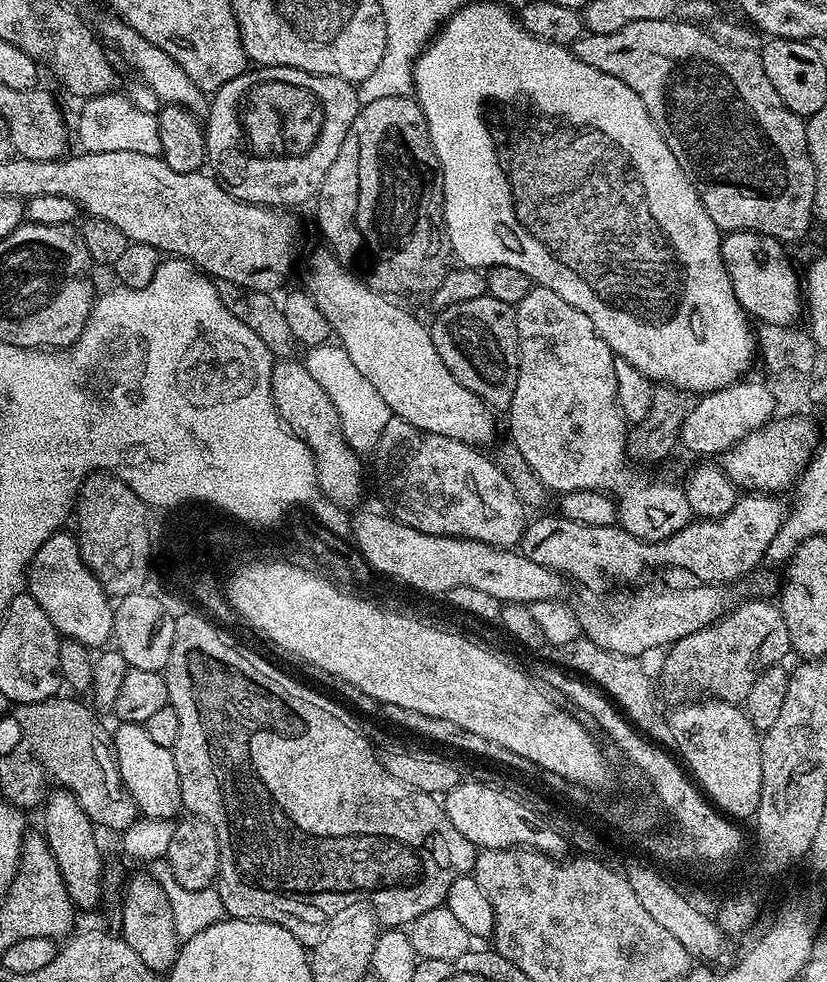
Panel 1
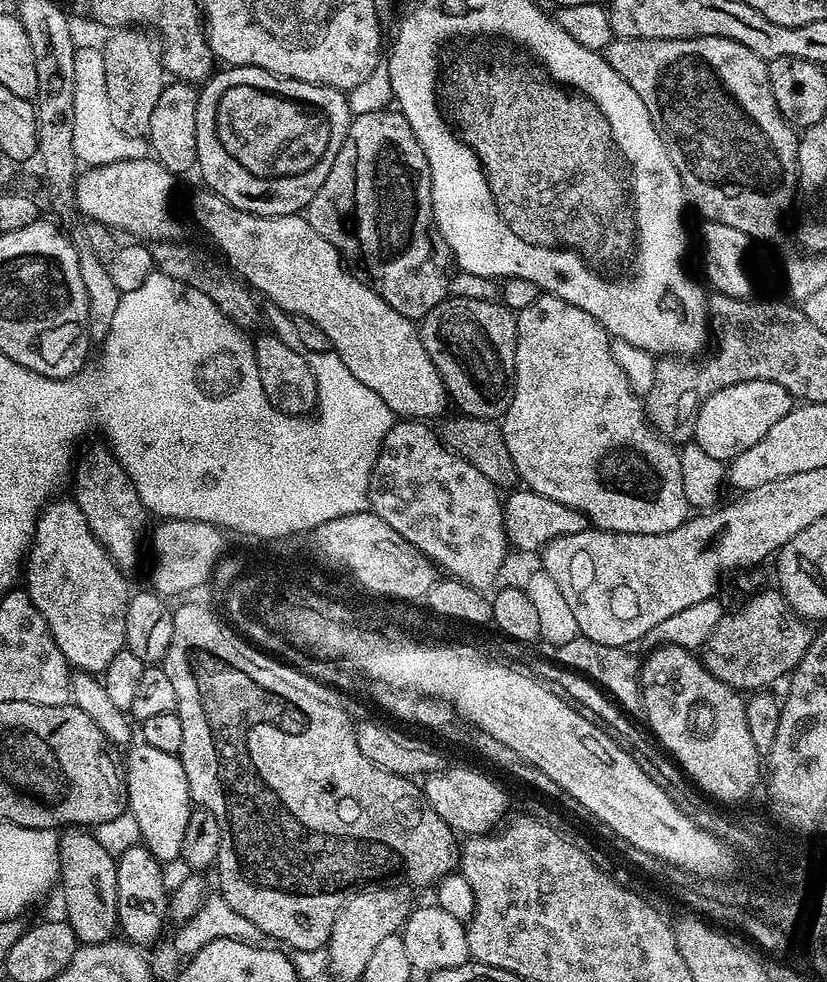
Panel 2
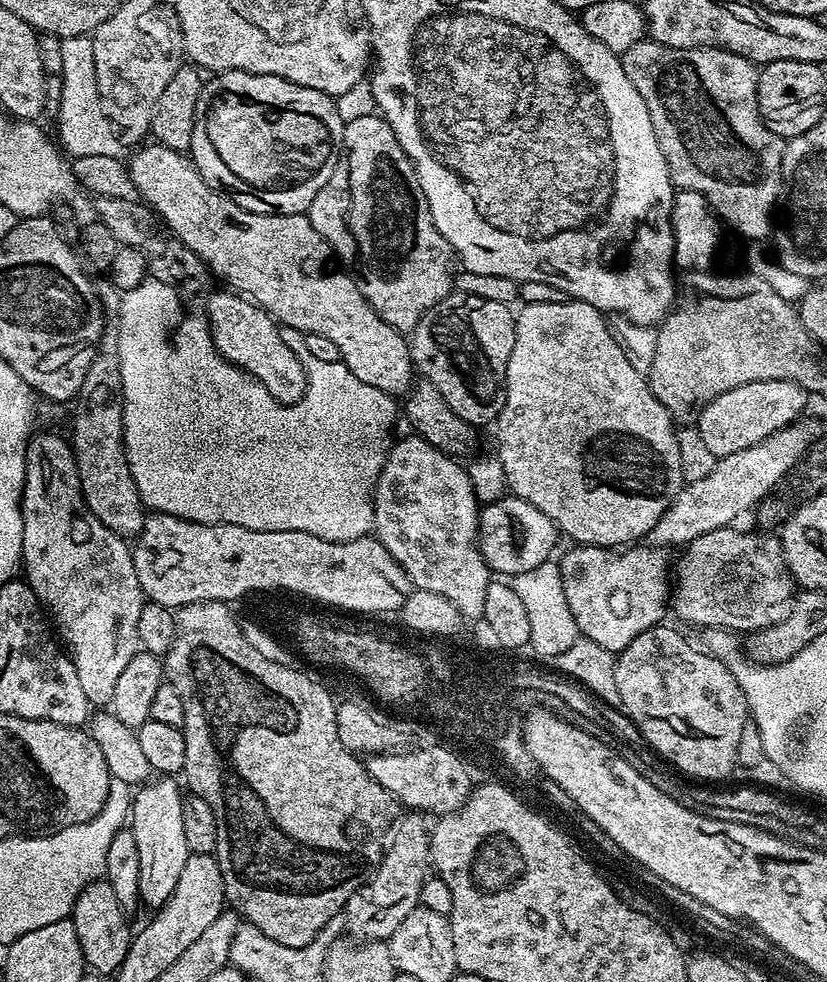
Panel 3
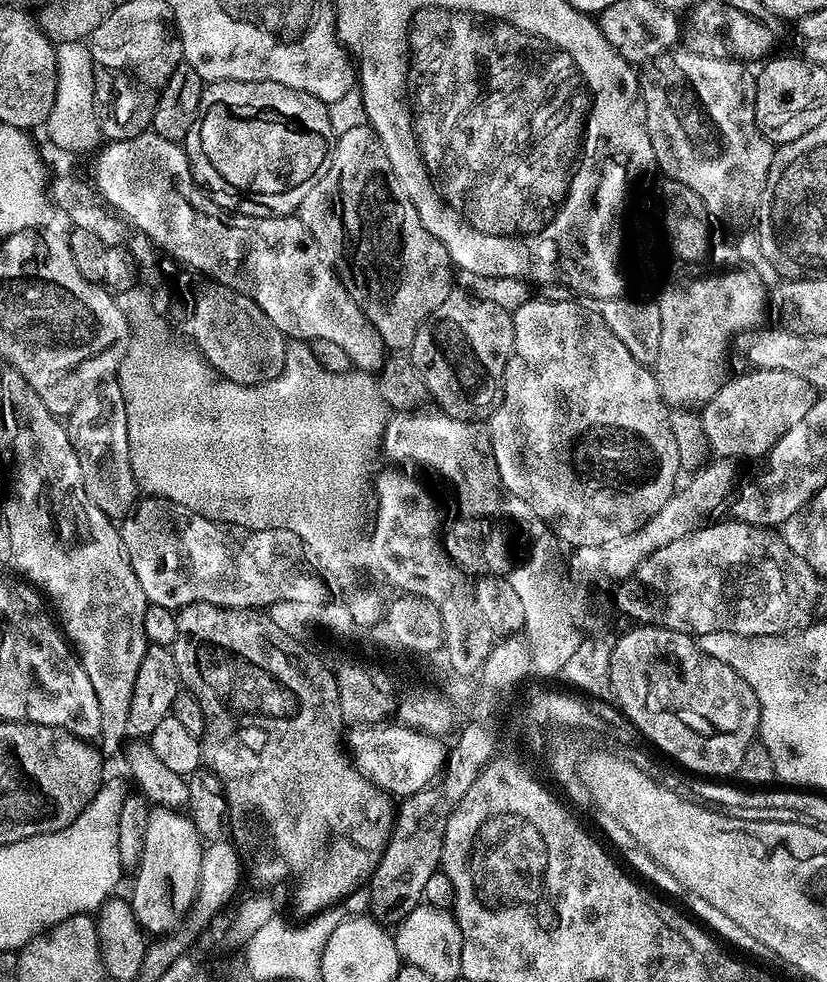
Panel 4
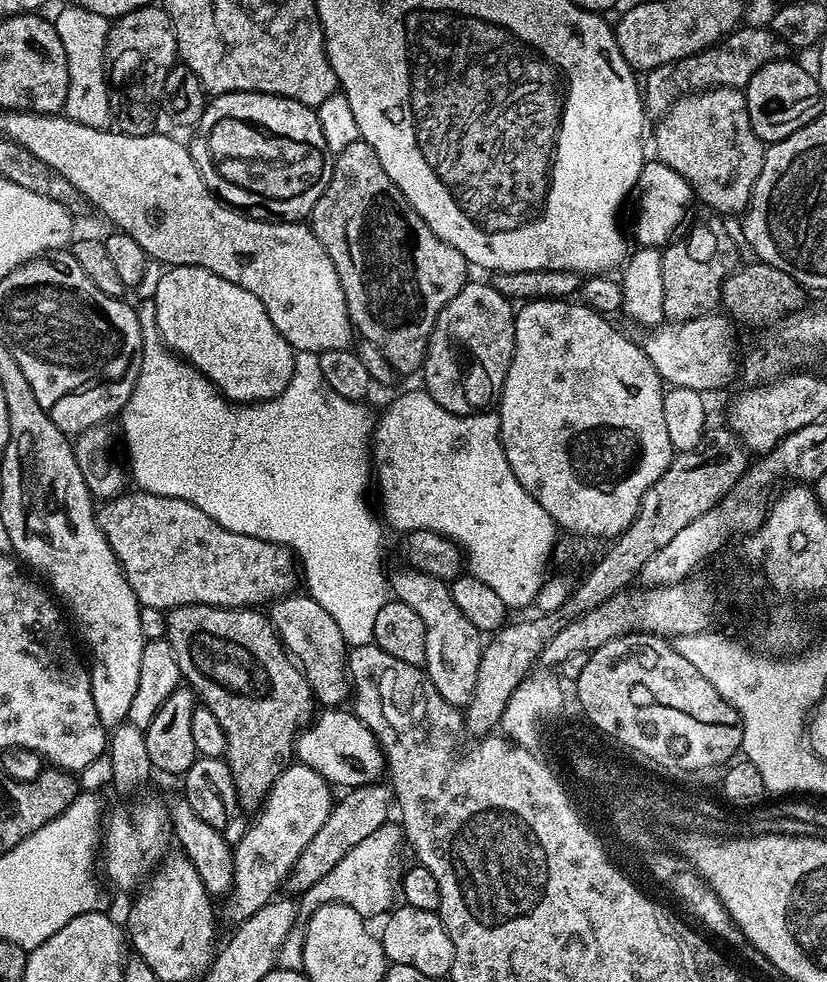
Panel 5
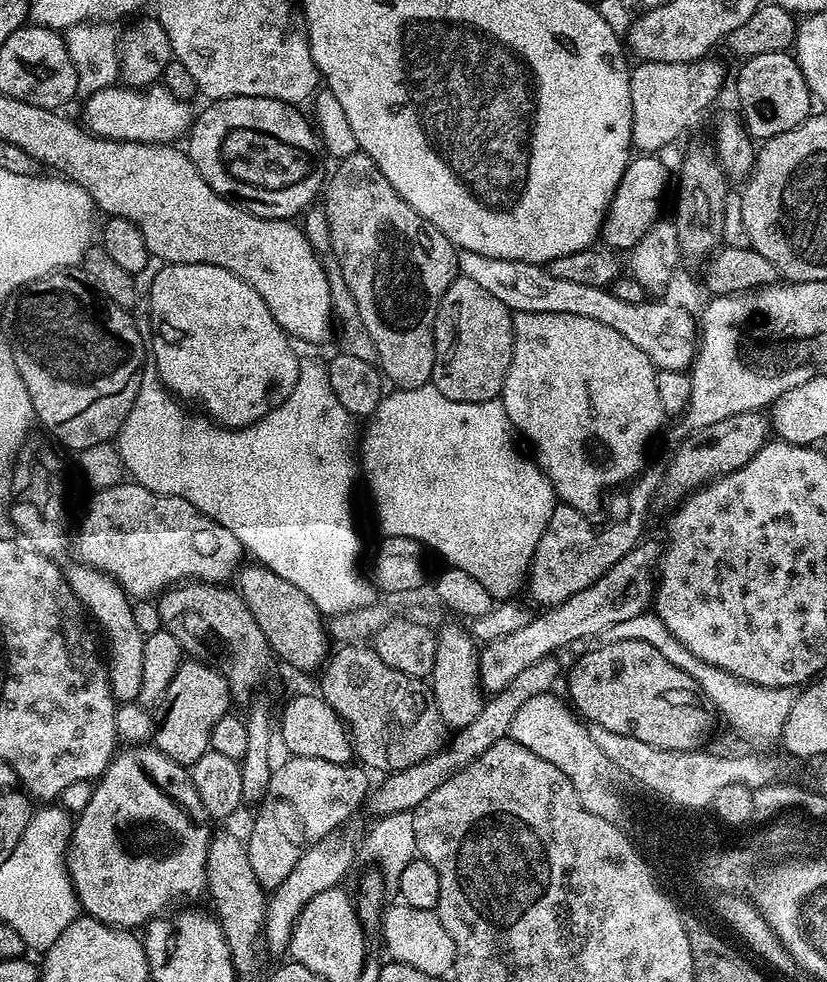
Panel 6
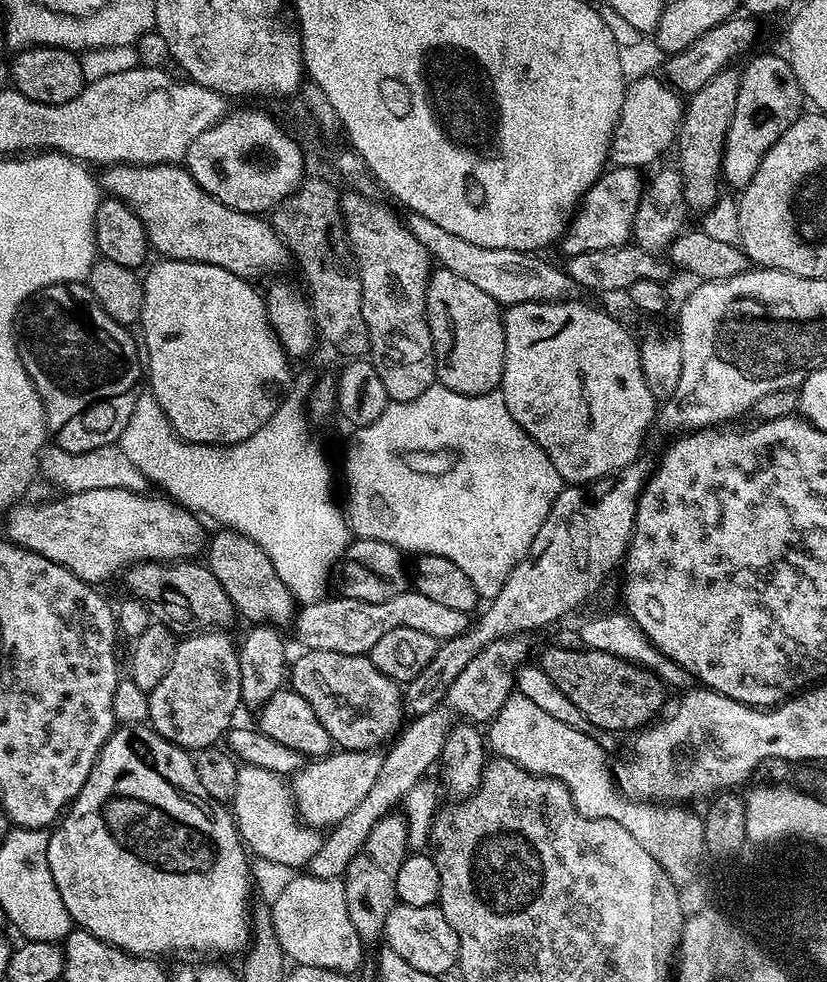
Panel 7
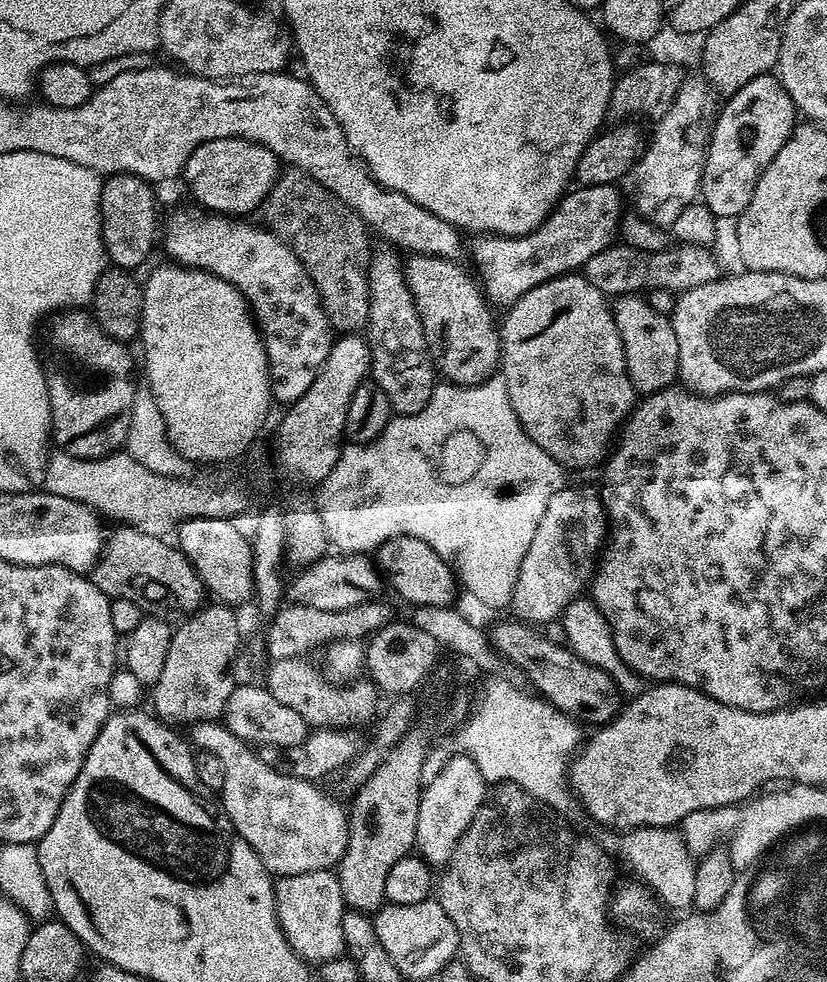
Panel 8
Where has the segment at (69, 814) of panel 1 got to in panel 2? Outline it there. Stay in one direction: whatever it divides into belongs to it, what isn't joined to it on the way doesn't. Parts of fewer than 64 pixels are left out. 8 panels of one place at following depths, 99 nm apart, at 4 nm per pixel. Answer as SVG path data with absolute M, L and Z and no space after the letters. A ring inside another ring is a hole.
M68 830L59 837L60 878L58 892L64 895L64 912L80 944L105 944L117 935L118 874L116 856L107 852L88 830Z

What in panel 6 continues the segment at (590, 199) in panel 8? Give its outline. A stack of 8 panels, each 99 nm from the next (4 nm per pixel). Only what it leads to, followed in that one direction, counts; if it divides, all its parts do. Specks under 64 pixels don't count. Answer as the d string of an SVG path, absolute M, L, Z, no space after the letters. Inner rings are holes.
M636 154L629 160L622 174L622 182L618 182L618 190L614 190L614 198L604 215L604 224L600 228L599 239L613 250L631 250L637 239L656 221L661 219L660 203L664 200L664 191L668 188L668 168L656 154Z

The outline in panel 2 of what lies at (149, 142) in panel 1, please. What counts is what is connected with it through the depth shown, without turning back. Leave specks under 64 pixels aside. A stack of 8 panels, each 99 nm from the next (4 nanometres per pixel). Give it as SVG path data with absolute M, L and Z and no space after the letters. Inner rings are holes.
M77 47L74 54L74 154L84 166L97 163L96 152L106 164L119 160L143 160L150 152L143 135L129 134L120 127L106 94L105 78L103 51L99 47Z

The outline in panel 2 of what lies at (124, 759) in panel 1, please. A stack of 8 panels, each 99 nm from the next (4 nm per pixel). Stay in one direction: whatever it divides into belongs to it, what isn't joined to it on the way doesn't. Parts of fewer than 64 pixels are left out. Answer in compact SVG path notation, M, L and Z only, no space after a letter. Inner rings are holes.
M143 742L133 743L127 752L126 808L138 822L140 839L156 861L179 861L182 834L186 834L186 822L190 822L194 807L179 755L154 750L154 746Z

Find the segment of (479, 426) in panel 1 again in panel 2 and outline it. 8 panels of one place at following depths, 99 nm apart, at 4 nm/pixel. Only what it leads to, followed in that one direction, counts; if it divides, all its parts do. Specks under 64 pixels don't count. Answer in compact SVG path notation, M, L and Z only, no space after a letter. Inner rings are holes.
M203 191L198 193L194 200L194 210L198 213L198 220L206 228L207 232L210 233L213 239L212 244L217 248L215 251L222 257L223 263L231 271L235 272L249 288L255 290L261 297L264 295L270 303L277 304L282 311L293 312L294 315L301 316L299 318L301 321L318 326L322 330L322 334L326 334L331 351L340 356L342 362L346 362L350 374L354 374L354 378L358 378L358 382L362 382L362 386L370 386L370 390L374 390L374 394L378 394L378 398L382 398L382 402L386 402L386 406L390 406L390 410L397 417L411 418L421 422L432 422L435 416L441 415L440 417L443 417L445 415L444 407L449 407L450 404L448 389L445 388L440 377L440 372L434 366L434 362L430 362L430 354L426 354L426 346L422 346L419 327L410 318L398 314L398 310L394 310L394 306L386 303L374 289L366 286L354 273L349 272L339 250L329 240L322 238L322 234L318 234L318 230L314 230L314 226L310 226L307 218L300 214L295 216L259 216L258 214L250 214L249 212L243 212L234 206L230 206L230 202L226 202L214 191Z

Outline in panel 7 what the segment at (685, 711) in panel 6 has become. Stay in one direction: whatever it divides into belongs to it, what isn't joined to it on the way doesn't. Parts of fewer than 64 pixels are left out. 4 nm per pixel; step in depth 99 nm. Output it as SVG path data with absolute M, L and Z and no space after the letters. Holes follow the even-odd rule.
M583 646L555 647L548 649L538 657L540 668L554 682L581 714L599 730L605 733L635 733L656 719L666 703L665 685L652 672L639 668L629 660L618 658L614 654L599 652Z

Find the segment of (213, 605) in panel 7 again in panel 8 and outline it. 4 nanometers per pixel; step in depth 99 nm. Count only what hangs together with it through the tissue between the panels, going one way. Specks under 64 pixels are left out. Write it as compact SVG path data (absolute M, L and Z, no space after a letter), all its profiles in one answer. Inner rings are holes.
M120 526L117 529L113 536L111 533L107 537L104 553L90 573L90 578L98 586L98 590L102 590L102 594L106 594L112 600L130 598L130 602L138 602L145 614L156 616L159 620L183 622L195 612L199 612L205 603L206 589L194 566L183 556L179 547L159 536L144 536L136 528Z

